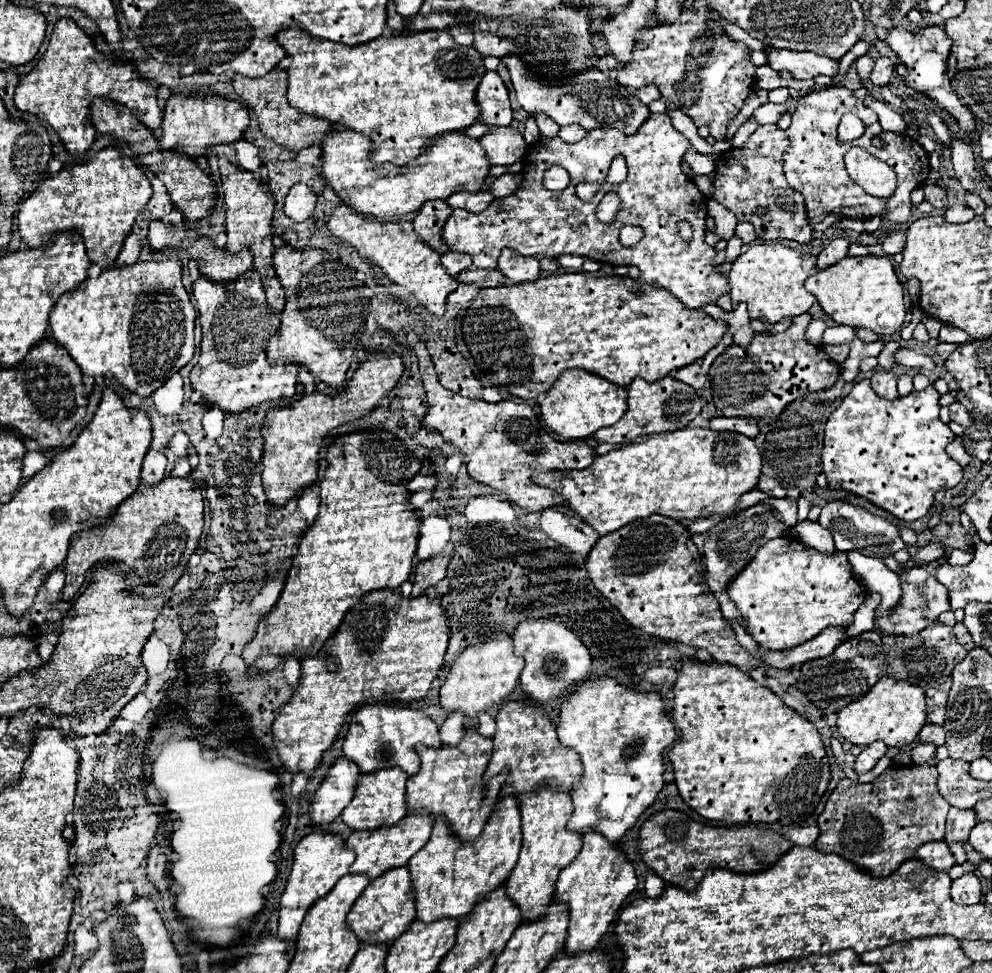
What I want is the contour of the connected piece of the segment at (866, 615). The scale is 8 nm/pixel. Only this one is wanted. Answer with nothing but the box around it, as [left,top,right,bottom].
[846,593,880,637]

